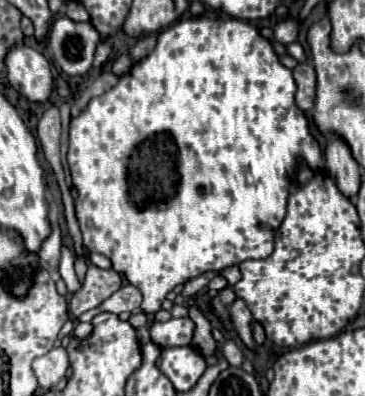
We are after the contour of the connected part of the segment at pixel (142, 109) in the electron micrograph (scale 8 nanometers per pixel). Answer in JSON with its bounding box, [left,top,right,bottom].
[66,16,320,314]

